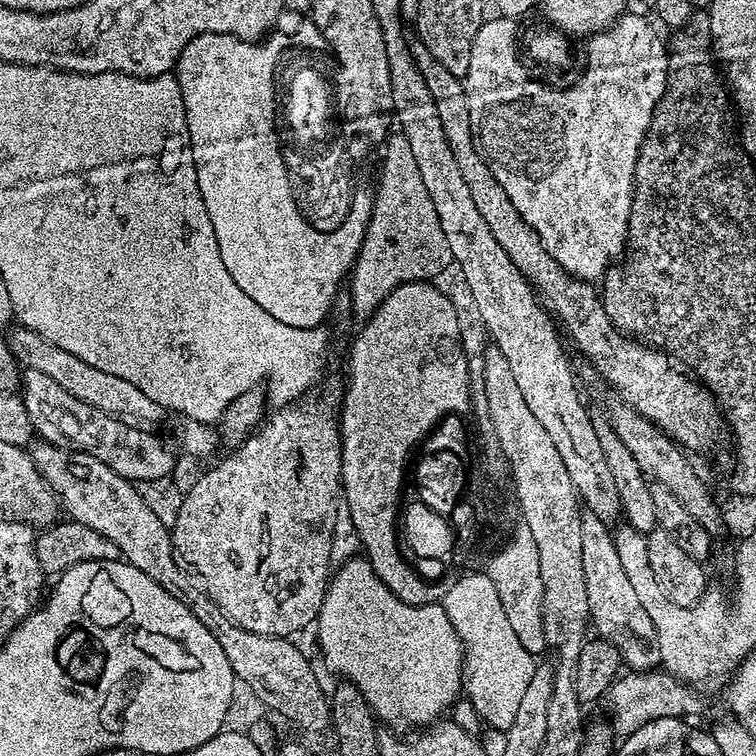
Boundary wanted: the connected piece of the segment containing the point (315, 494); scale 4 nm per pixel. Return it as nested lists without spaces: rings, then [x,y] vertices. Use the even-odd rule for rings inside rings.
[[[338,387],[324,388],[321,392],[313,391],[305,394],[291,404],[282,408],[269,411],[262,423],[255,430],[248,433],[245,440],[239,441],[236,448],[229,456],[224,456],[213,468],[208,468],[192,484],[192,489],[184,492],[182,510],[178,510],[178,518],[170,525],[172,533],[172,546],[176,555],[185,565],[192,564],[191,571],[202,581],[202,587],[218,607],[224,611],[226,618],[230,618],[242,630],[250,630],[254,634],[267,636],[295,637],[295,632],[300,632],[304,627],[311,625],[320,612],[324,601],[324,592],[328,588],[330,569],[333,567],[331,560],[331,538],[334,533],[334,518],[336,500],[342,496],[342,450],[340,449],[340,405],[342,392]]]

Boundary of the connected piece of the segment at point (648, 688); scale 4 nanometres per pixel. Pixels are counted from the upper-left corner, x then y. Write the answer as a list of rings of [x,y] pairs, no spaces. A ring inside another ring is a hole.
[[[663,670],[625,671],[606,693],[608,708],[612,711],[610,727],[617,737],[623,738],[634,734],[638,726],[654,722],[654,718],[687,717],[687,712],[696,712],[700,708],[700,700],[692,692],[695,691],[683,680]]]

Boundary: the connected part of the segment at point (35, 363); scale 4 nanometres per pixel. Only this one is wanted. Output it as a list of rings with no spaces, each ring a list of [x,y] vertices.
[[[13,327],[7,333],[6,339],[9,350],[24,370],[37,370],[40,374],[53,378],[69,394],[86,404],[110,415],[128,419],[140,426],[156,426],[152,424],[158,424],[168,416],[166,408],[160,406],[158,402],[151,401],[138,386],[131,385],[126,378],[115,377],[114,374],[87,365],[82,359],[46,341],[46,338],[42,338],[40,334],[34,333],[29,328]]]

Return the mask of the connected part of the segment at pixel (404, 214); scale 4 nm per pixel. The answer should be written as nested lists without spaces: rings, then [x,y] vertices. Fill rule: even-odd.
[[[420,179],[420,184],[416,184],[416,180],[392,180],[392,184],[378,182],[367,232],[348,275],[351,313],[360,320],[368,319],[398,285],[430,282],[441,277],[451,267],[452,255],[450,252],[440,252],[440,260],[444,260],[444,264],[440,264],[440,268],[428,268],[428,244],[448,246],[423,179]],[[420,192],[424,192],[424,200],[428,200],[428,204],[404,204],[404,200],[420,196]],[[432,220],[437,220],[436,236],[440,236],[440,240],[428,240],[428,232],[424,232],[424,224],[432,224]]]

